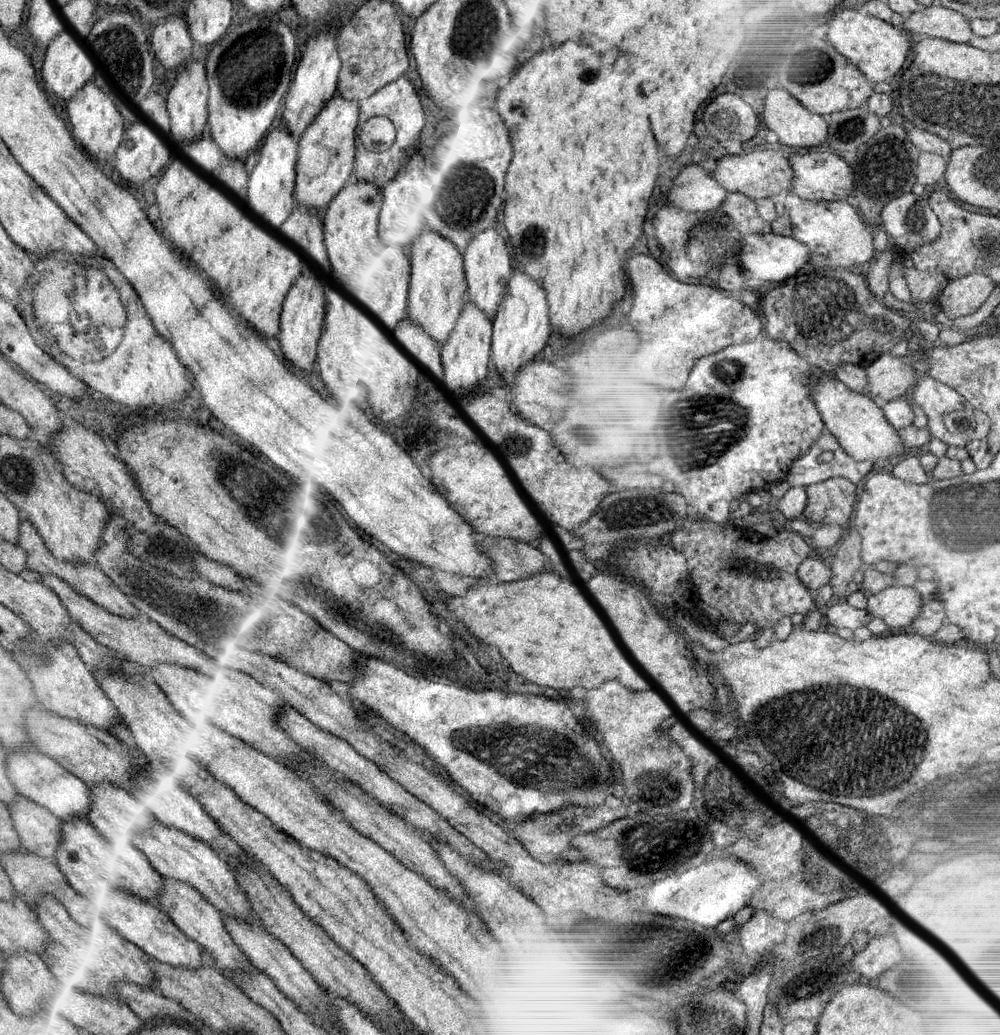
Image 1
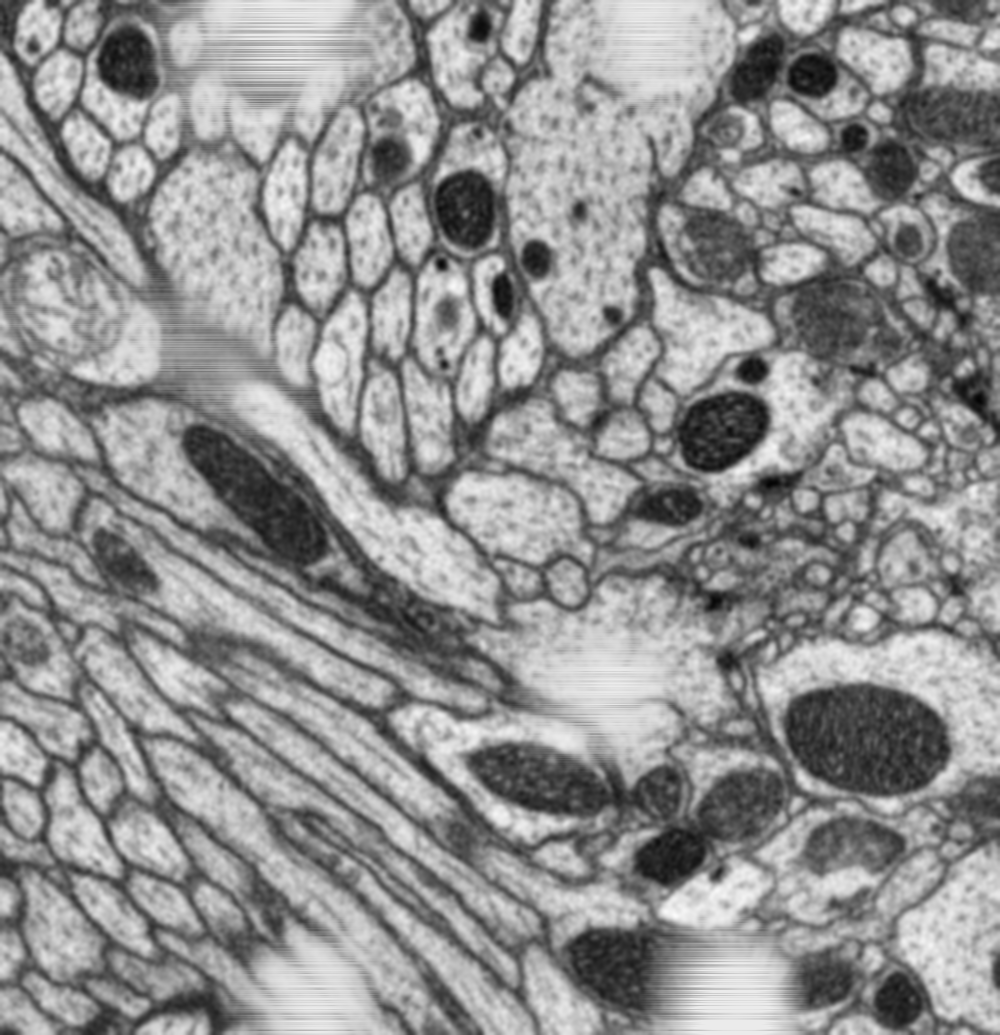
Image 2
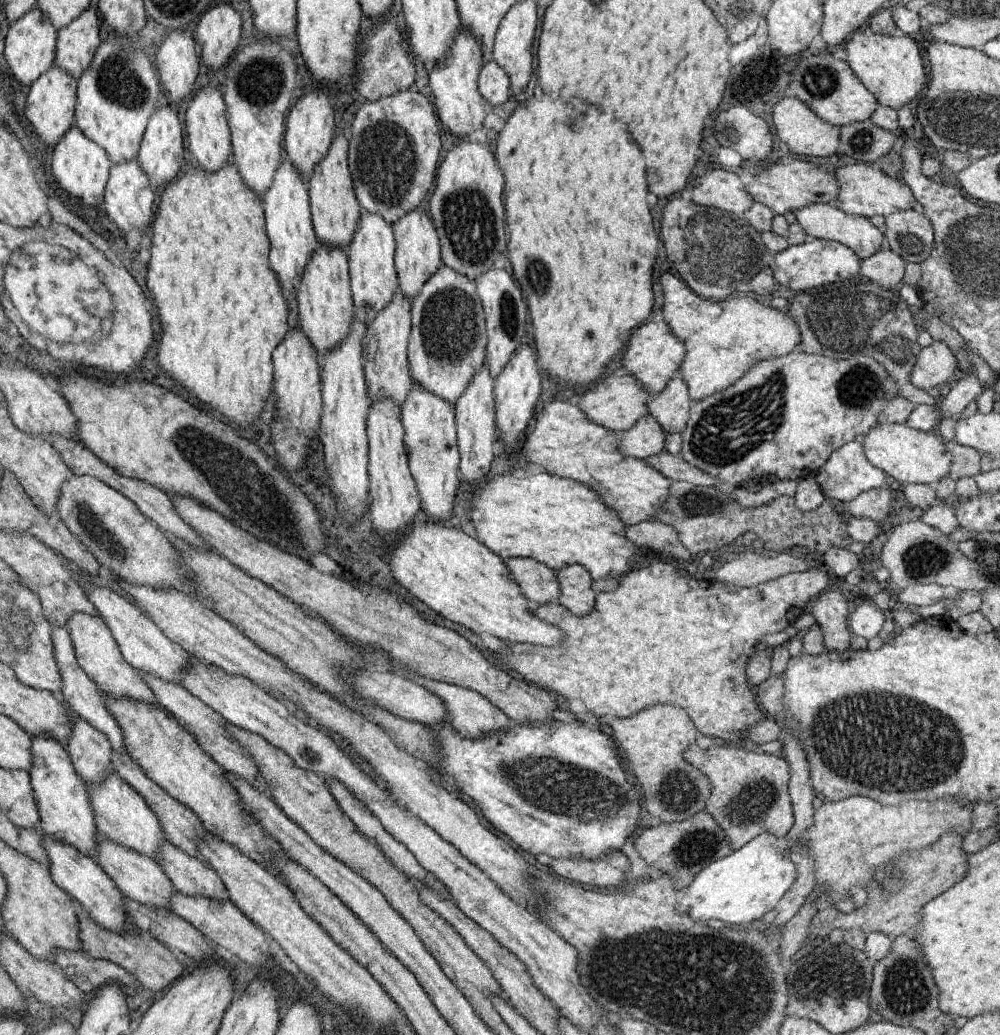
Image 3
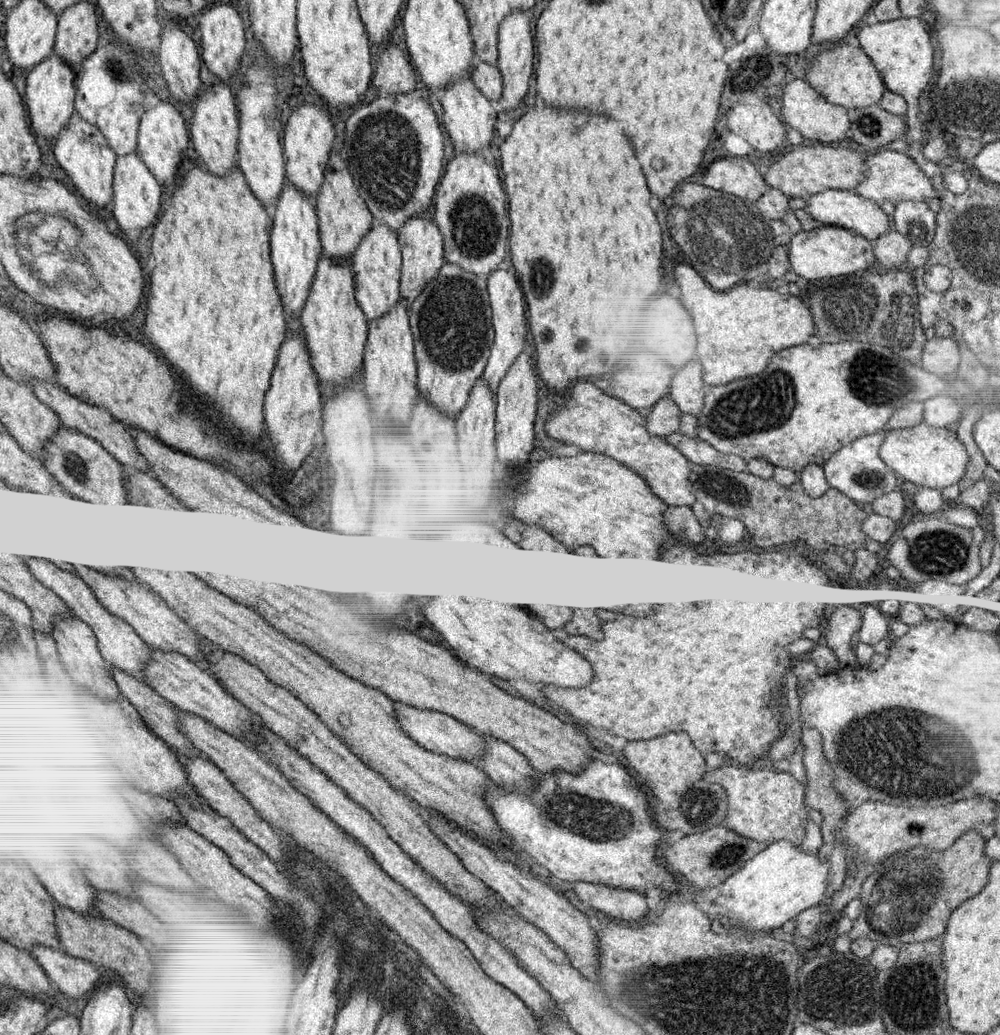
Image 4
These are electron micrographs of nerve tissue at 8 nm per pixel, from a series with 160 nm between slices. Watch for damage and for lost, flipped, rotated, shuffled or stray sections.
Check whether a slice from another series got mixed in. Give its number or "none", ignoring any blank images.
none

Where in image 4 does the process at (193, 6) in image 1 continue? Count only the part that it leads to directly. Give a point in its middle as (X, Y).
(222, 34)

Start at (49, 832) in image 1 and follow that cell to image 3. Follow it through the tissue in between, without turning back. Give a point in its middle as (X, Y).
(12, 790)

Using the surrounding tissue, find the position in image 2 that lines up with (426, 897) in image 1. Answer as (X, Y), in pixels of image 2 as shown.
(416, 911)

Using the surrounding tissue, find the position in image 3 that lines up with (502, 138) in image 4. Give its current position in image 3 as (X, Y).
(501, 150)

